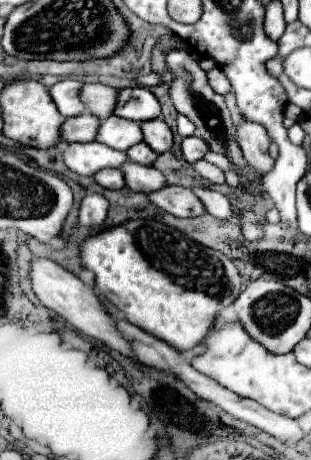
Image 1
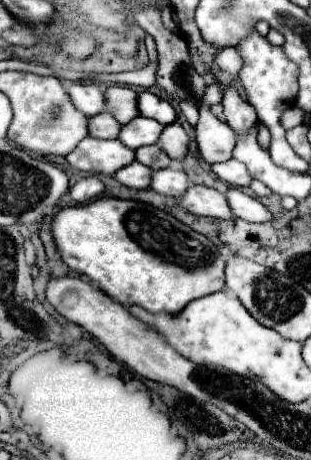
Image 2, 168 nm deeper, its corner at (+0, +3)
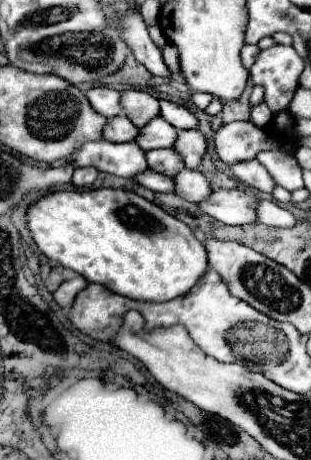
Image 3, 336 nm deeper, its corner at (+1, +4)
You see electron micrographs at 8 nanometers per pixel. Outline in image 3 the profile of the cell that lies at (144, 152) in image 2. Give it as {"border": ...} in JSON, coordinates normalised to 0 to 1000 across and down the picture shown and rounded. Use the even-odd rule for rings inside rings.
{"border":[[[559,322],[482,326],[482,330],[469,330],[469,348],[489,370],[502,370],[527,383],[547,383],[547,387],[566,383],[566,374],[579,374],[592,365],[592,348]]]}

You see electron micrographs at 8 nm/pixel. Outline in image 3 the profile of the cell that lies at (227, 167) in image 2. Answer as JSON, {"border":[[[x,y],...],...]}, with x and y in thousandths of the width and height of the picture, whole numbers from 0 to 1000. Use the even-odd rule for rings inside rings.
{"border":[[[830,348],[746,357],[740,370],[772,396],[785,396],[785,400],[797,400],[810,409],[830,409],[842,417],[868,422],[887,409],[887,396],[875,391],[875,383],[862,383],[862,370],[849,370],[849,361]]]}

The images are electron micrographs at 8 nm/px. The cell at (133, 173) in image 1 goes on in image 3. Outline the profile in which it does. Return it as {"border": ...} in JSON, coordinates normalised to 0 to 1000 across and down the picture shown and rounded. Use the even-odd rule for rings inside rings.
{"border":[[[592,365],[572,383],[559,383],[566,396],[566,422],[585,426],[605,439],[643,439],[682,422],[682,404],[662,391],[662,383],[643,370],[605,370]]]}

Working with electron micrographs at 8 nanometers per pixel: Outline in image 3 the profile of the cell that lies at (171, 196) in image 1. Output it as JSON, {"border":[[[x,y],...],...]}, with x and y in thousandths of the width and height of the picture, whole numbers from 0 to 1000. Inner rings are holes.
{"border":[[[688,413],[643,452],[714,487],[810,487],[823,483],[823,426],[810,417],[752,413]]]}

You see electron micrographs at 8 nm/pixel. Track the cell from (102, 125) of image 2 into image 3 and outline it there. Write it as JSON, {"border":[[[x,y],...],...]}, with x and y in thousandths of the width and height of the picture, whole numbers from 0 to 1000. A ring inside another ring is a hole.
{"border":[[[399,248],[347,261],[334,278],[334,300],[354,309],[424,309],[437,304],[437,287],[450,287]]]}

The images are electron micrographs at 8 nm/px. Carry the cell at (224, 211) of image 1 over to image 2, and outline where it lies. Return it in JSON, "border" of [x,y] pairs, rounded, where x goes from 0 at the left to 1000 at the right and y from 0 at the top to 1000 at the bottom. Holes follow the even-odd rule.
{"border":[[[743,407],[723,420],[723,433],[736,433],[736,450],[749,454],[749,472],[814,480],[814,485],[852,485],[871,480],[878,467],[807,424],[788,424],[781,415]]]}

